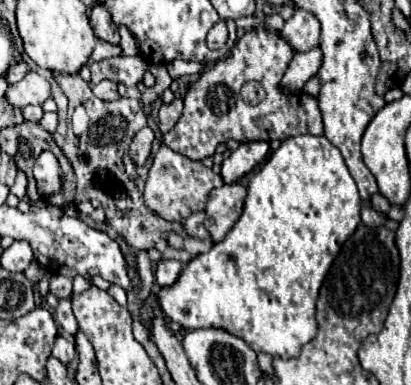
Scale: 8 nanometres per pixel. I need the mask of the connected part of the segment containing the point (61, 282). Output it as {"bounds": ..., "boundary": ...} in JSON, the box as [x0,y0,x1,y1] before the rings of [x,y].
{"bounds":[50,275,72,299],"boundary":[[[54,275],[52,281],[50,281],[50,293],[56,295],[58,299],[70,297],[70,293],[72,293],[72,279],[64,277],[64,275]]]}

